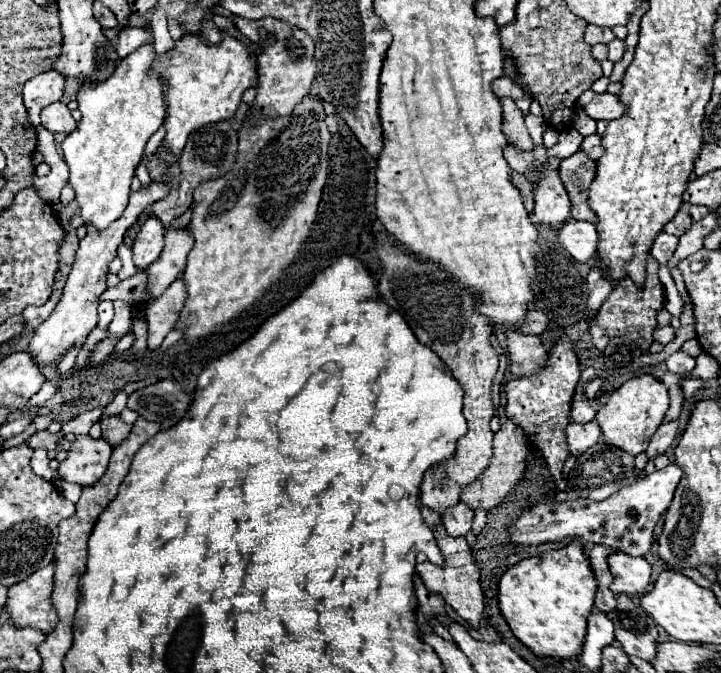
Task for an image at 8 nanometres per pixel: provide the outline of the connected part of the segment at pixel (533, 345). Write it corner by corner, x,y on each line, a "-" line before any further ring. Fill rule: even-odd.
508,331
508,351
510,351
510,371
514,377
538,373
548,361
548,349
540,337
524,335
518,331

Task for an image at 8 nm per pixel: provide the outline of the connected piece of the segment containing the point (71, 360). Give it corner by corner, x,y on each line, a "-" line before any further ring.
83,345
79,347
73,347
69,350
64,359
62,359
61,362
58,364
57,370
59,370
60,375
65,374
72,367
74,367
76,357
82,348

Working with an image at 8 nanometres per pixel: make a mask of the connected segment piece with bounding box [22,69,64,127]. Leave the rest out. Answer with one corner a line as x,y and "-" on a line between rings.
54,69
44,71
24,83
22,91
24,105
28,109
28,117
34,127
40,125
40,111
50,103
60,101
62,93
64,93
64,77
60,77
60,73
56,73

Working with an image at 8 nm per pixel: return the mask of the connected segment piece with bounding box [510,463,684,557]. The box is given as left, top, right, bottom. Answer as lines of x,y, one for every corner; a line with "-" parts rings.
670,463
666,469
642,475
636,483
622,487
618,493
604,501
562,501
562,503
538,503
534,509
524,511
510,529
510,543
516,547
538,545
546,541
560,541
564,537
584,537
588,543
602,543
624,551
632,557
646,555
652,547
652,531
660,515
668,509
674,489
684,469
678,463

